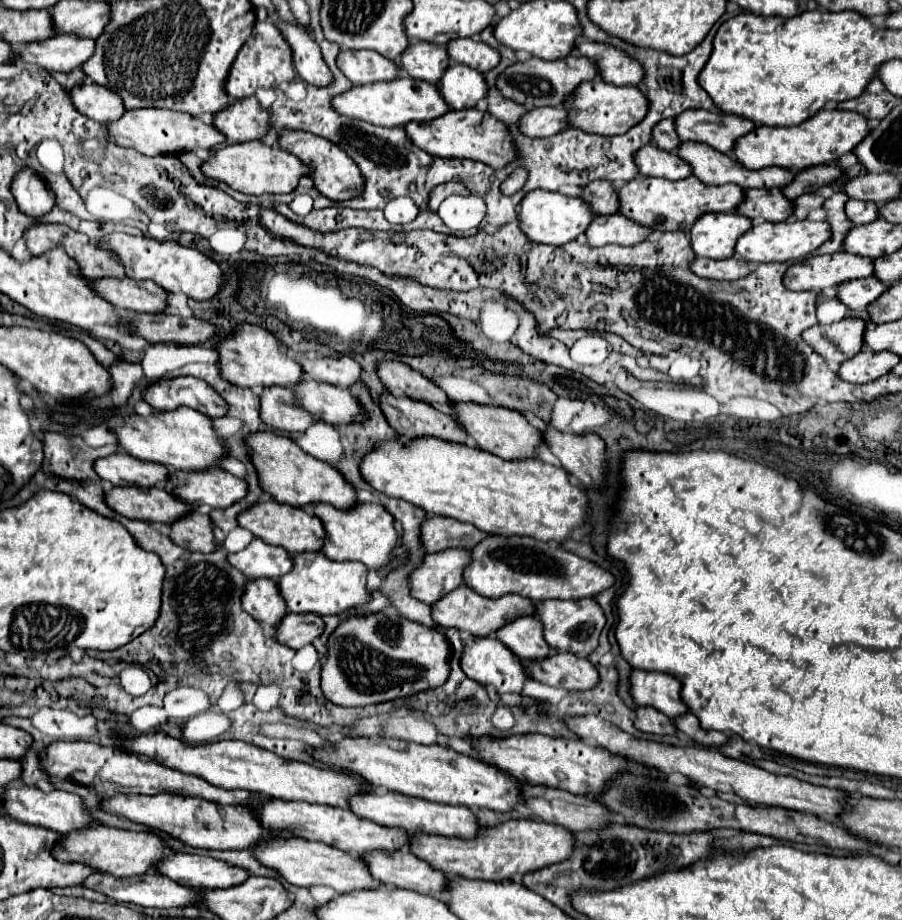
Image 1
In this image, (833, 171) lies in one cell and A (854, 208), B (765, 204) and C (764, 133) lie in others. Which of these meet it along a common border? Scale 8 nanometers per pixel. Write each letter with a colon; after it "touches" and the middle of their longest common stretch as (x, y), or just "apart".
A: apart
B: touches (785, 196)
C: touches (813, 165)

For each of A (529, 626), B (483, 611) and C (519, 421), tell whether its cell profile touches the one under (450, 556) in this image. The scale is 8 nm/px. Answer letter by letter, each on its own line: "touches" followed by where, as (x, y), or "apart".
A: apart
B: touches (447, 593)
C: apart

